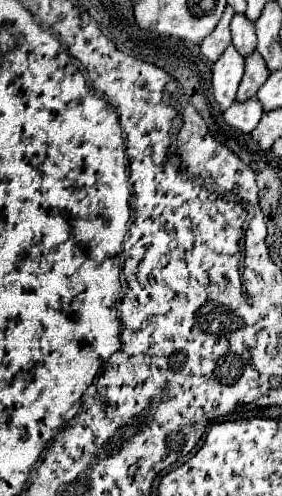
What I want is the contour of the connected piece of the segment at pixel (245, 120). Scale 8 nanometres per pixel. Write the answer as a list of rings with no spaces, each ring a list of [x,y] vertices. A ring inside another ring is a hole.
[[[251,98],[247,102],[233,102],[231,108],[223,112],[223,120],[233,130],[251,134],[251,130],[255,130],[255,126],[259,124],[261,114],[263,114],[261,104],[257,102],[257,98]]]

